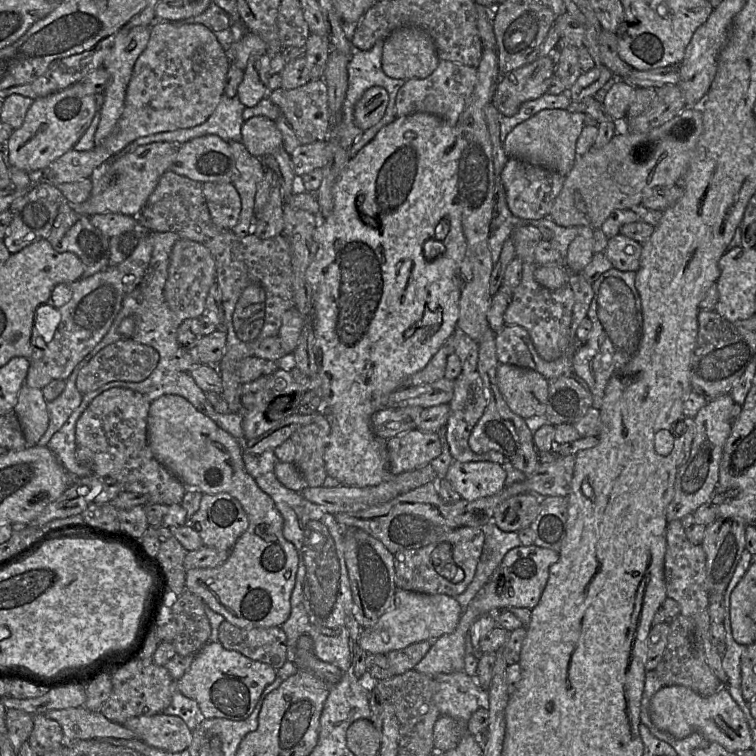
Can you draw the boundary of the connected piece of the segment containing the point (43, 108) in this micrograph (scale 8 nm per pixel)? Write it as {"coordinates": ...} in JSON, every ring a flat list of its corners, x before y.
{"coordinates":[[76,83,48,97,34,100,20,128,13,130,5,144,4,152,8,166,26,173,44,170,53,161,73,148,89,127,95,112,95,94]]}

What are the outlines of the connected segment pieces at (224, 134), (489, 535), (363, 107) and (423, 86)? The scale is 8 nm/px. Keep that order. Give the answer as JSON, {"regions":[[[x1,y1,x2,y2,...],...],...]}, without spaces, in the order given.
{"regions":[[[223,94,217,108,203,124,193,128,139,137,115,154,110,160,118,159,140,146,154,142,169,142,174,145,182,145,190,140,206,135,216,135,225,142,241,142,241,130,244,124,242,114,245,108,237,96,229,98]],[[493,522,485,524,481,529,484,532,485,541,475,576,466,590,455,597,462,612,466,610,479,590,488,582,507,552,521,546,517,532,504,532]],[[382,87,368,89,354,108,355,125,362,131,377,124,385,114,389,103,389,94]],[[440,60,436,70,424,79,410,79,399,89,396,95,397,117,416,112,429,113,441,118,447,124,456,126,467,106,477,83,475,67]]]}

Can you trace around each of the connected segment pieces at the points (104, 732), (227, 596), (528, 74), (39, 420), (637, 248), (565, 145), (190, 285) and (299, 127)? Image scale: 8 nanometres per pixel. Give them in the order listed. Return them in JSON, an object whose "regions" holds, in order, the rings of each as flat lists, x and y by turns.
{"regions":[[[84,706,49,710,45,716,60,724,67,741,106,737,137,739,136,734,123,724,107,719,99,710,90,711]],[[163,395,151,403,147,418,147,445,153,458,180,480,187,487,186,491,230,494,239,501,248,518,248,527,229,551,227,560,215,568,187,570,185,590,199,596,214,612,236,627,280,627,290,615,290,596,295,585,298,554,294,545,283,536,283,518,273,500,245,470,241,445,190,402,177,395]],[[550,55,501,76,493,95,493,105,502,116,514,116,524,102,547,93,555,68,556,58]],[[23,384,13,408,26,440,26,447,37,446,49,425,47,403,40,389]],[[618,234,608,239,603,253,617,270,636,272,640,266,642,244]],[[544,109,528,120,517,125,506,137,504,151,508,158,517,158,529,164,554,171,564,178,570,173,576,162,576,143,585,127,583,120,587,114,562,109]],[[180,238,172,248,164,286,165,300,180,323,186,319,199,318,206,312,206,298,216,282,215,261,210,251,200,243]],[[323,79,311,80,292,90,279,88,271,91,267,98,280,109,302,145,332,139,332,114,328,105,327,85]]]}

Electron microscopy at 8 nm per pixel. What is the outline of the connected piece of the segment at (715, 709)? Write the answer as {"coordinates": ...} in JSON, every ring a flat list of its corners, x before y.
{"coordinates":[[685,686,662,687,650,700,649,714,658,729,677,739,699,733,729,752,751,748,754,742,749,723,726,687,721,687,709,696,702,696]]}

